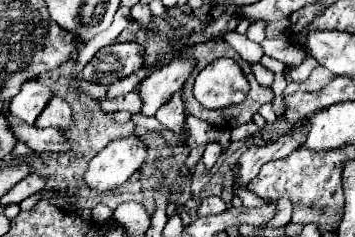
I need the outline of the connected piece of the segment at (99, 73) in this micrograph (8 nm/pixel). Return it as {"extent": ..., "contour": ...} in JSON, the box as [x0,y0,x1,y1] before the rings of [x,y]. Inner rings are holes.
{"extent":[81,42,143,86],"contour":[[[123,42],[123,44],[111,44],[101,48],[89,64],[83,68],[81,76],[83,80],[91,84],[103,84],[111,86],[113,82],[127,78],[135,70],[139,70],[143,64],[141,58],[141,46],[135,42]]]}

